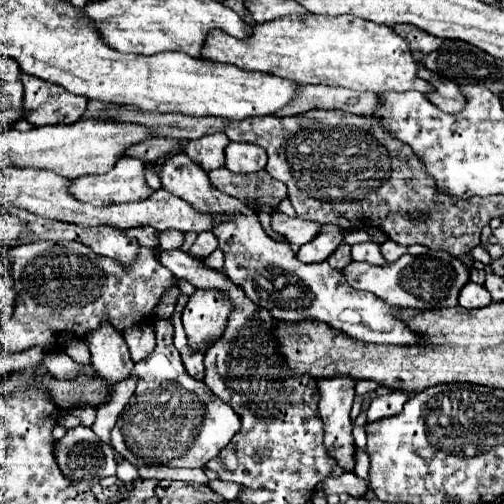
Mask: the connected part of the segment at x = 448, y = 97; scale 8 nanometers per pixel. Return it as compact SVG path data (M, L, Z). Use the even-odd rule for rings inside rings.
M420 67L416 75L418 75L420 79L424 79L424 81L428 81L428 83L436 89L436 91L426 93L426 99L428 99L430 103L434 103L438 109L442 109L444 113L458 113L458 111L464 109L466 99L464 99L464 95L460 93L460 89L458 89L456 83L452 83L452 81L448 81L448 79L444 79L444 77L438 77L436 73L428 71L426 67Z

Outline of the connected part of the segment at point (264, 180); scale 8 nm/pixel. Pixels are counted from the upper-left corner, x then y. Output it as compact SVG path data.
M222 167L210 171L208 177L216 189L240 199L242 203L248 203L248 207L252 207L254 211L276 213L280 201L288 197L288 189L284 187L284 183L272 179L264 169L258 173L236 175Z

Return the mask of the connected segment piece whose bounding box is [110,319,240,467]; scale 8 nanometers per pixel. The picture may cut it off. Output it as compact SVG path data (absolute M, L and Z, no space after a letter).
M172 319L156 321L156 347L144 361L134 365L134 371L138 373L136 393L132 395L132 399L128 401L128 405L124 407L122 415L118 417L118 421L112 429L110 445L134 467L142 467L142 465L204 467L240 431L240 419L234 415L232 407L226 407L226 403L216 399L212 395L212 391L208 391L208 387L204 387L202 381L196 381L186 373L180 353L176 351L174 343L172 343L172 335L174 335Z

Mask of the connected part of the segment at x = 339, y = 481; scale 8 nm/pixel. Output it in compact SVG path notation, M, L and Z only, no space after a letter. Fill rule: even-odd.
M342 473L340 477L328 477L324 479L324 491L326 493L346 493L352 497L364 497L368 491L368 483L354 473Z

